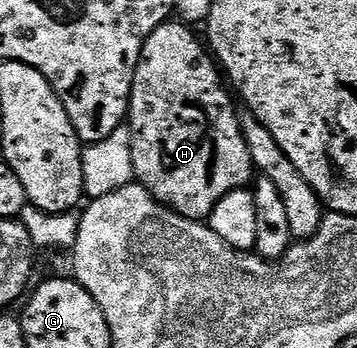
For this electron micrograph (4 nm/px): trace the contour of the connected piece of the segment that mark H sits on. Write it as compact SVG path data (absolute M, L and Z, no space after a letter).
M169 20L150 32L134 76L127 121L132 132L135 181L175 214L207 220L222 196L245 189L253 181L254 167L250 148L246 148L242 136L237 103L205 43L201 39L200 43L187 29L191 30L183 21Z

